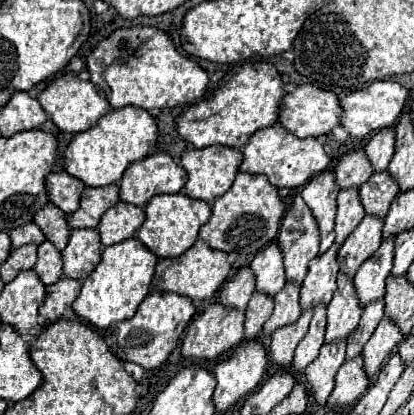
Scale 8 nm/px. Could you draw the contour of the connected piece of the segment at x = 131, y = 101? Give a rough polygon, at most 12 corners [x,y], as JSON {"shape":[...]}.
{"shape":[[155,27],[113,31],[87,57],[113,109],[203,99],[207,71]]}

